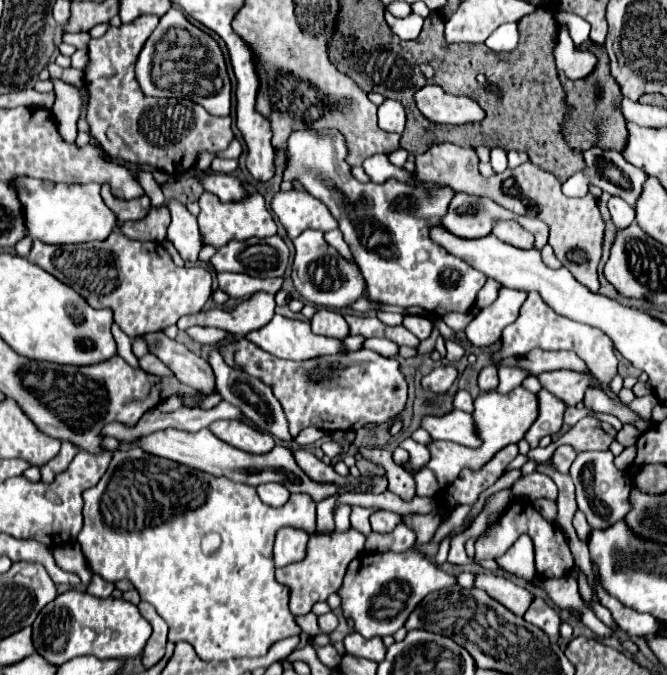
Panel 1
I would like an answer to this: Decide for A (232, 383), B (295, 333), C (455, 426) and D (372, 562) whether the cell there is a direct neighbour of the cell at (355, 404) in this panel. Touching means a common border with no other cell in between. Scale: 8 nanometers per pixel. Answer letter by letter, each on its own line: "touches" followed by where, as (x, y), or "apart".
A: touches (263, 383)
B: touches (291, 359)
C: apart
D: apart

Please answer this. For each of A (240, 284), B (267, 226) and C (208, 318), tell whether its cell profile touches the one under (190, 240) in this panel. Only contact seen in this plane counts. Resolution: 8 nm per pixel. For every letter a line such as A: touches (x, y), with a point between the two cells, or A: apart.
A: apart
B: touches (199, 231)
C: apart

